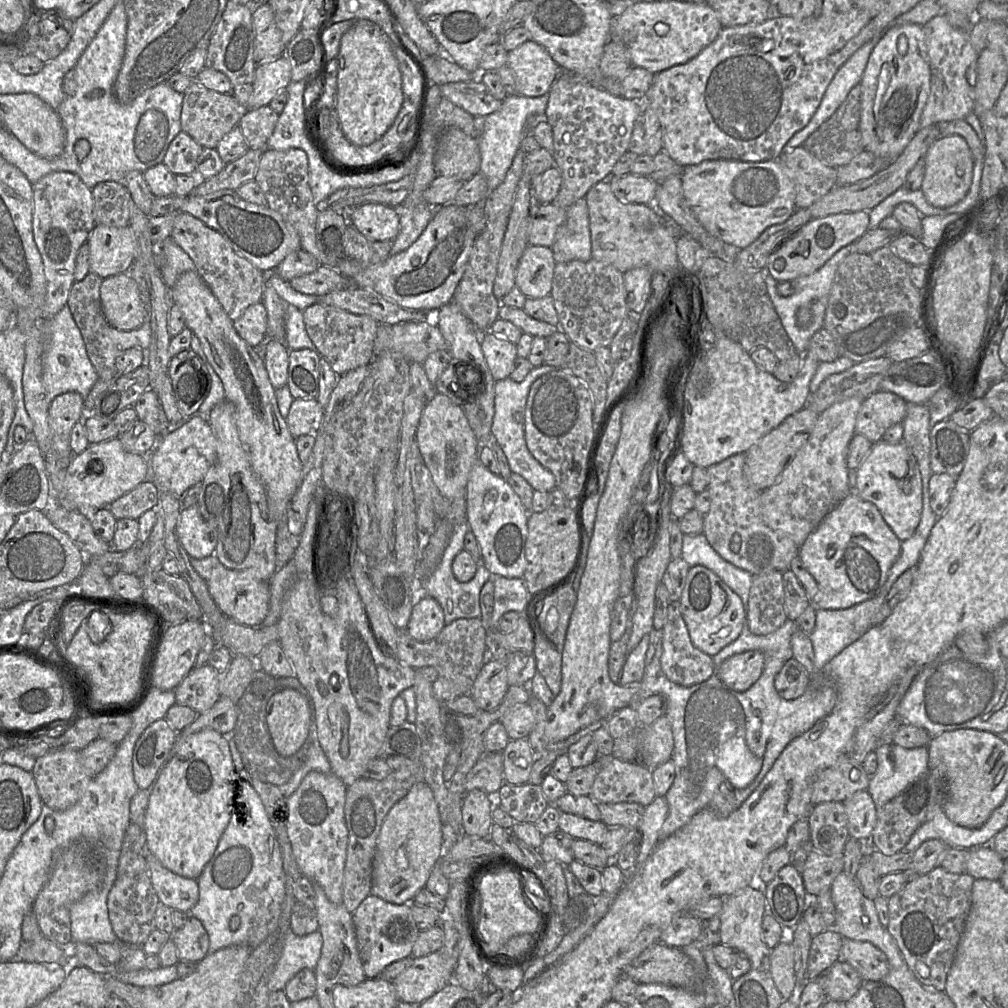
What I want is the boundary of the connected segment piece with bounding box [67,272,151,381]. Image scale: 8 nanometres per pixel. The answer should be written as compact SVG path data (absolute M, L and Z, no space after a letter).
M89 272L82 280L75 281L70 289L67 305L73 319L80 329L89 359L91 360L98 377L105 381L114 381L118 376L115 359L124 350L139 347L147 350L151 342L151 325L149 320L134 330L119 330L111 326L105 319L101 300L100 287L103 278Z

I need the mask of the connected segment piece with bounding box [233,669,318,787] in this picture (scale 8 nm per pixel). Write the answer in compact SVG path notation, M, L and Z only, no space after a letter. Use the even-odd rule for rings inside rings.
M260 669L253 673L252 679L246 687L242 697L239 699L237 706L238 717L233 729L233 740L235 741L236 748L241 756L245 770L251 777L257 778L262 782L274 784L279 787L286 784L294 773L305 764L307 753L313 740L318 740L315 708L310 694L296 676L275 677ZM287 688L297 690L308 699L311 706L311 719L308 737L302 747L294 755L283 757L278 754L273 745L266 723L265 710L266 704L271 696L276 692Z

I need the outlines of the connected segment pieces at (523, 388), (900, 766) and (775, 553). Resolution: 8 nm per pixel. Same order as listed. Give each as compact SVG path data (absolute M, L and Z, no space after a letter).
M542 364L533 367L521 382L515 382L508 377L496 381L494 384L494 415L490 437L501 447L512 473L522 476L535 491L551 492L552 489L556 488L556 481L553 474L543 467L527 448L524 436L525 409L532 383L555 368Z
M894 743L880 746L875 752L878 766L867 792L878 810L927 774L929 753L927 746L906 749Z
M745 453L733 455L707 468L711 496L708 514L704 517L703 534L711 547L725 561L752 576L790 570L792 561L799 557L798 547L787 535L772 530L763 520L761 492L748 482L745 473Z

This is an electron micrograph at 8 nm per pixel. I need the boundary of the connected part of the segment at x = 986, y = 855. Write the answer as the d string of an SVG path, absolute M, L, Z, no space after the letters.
M990 846L970 849L965 873L974 879L999 880L1004 868L1004 860Z

